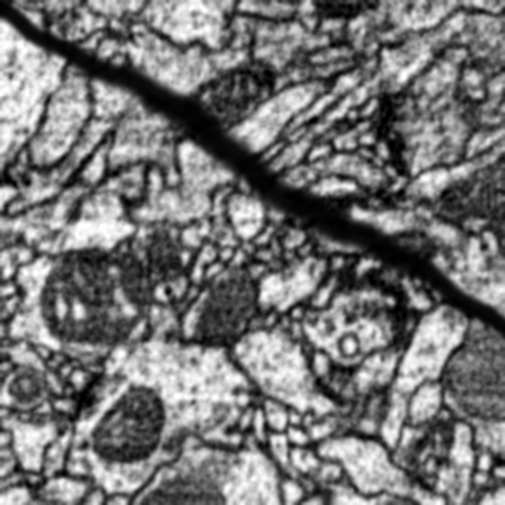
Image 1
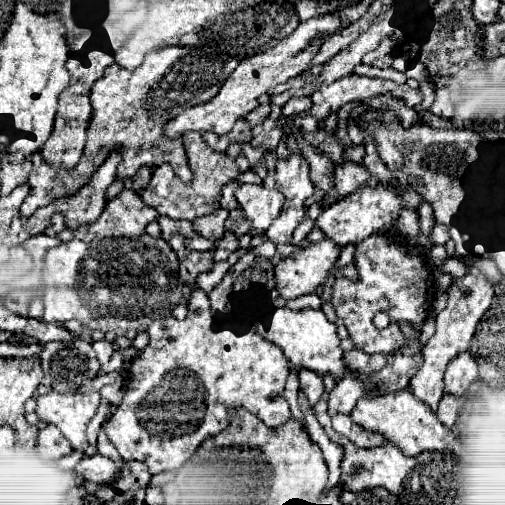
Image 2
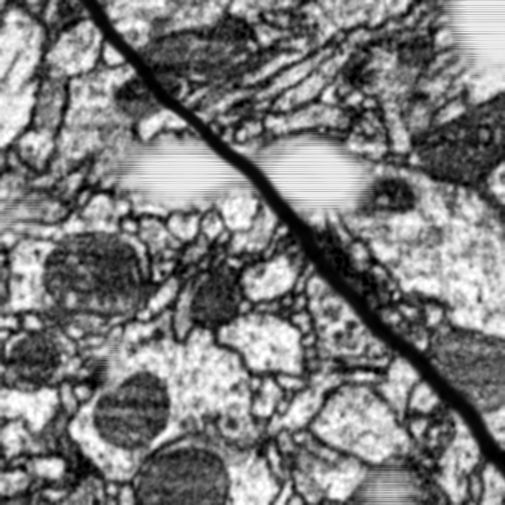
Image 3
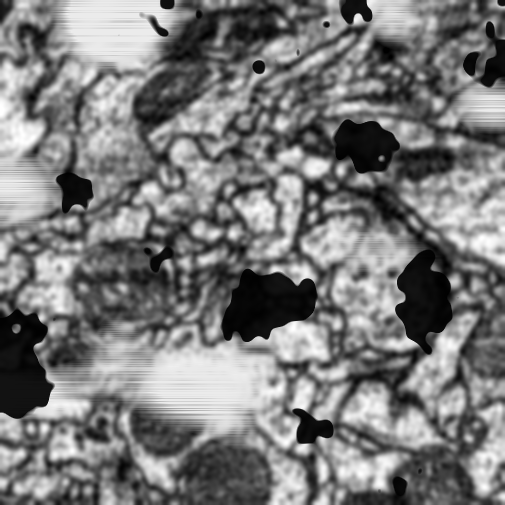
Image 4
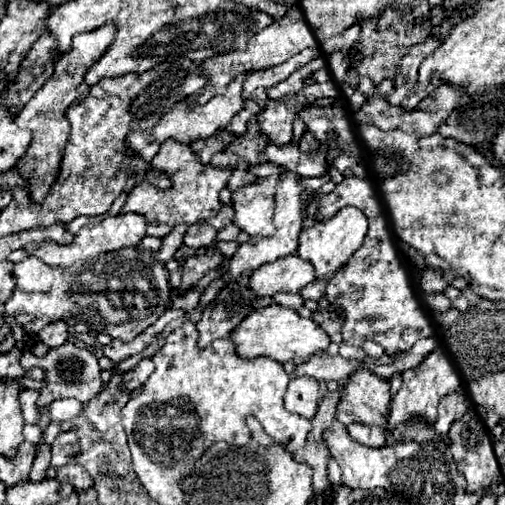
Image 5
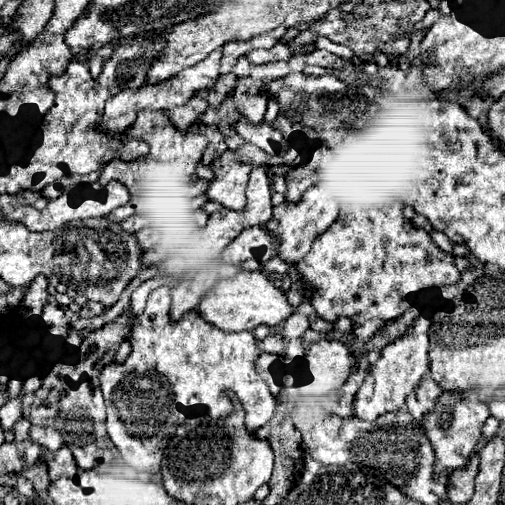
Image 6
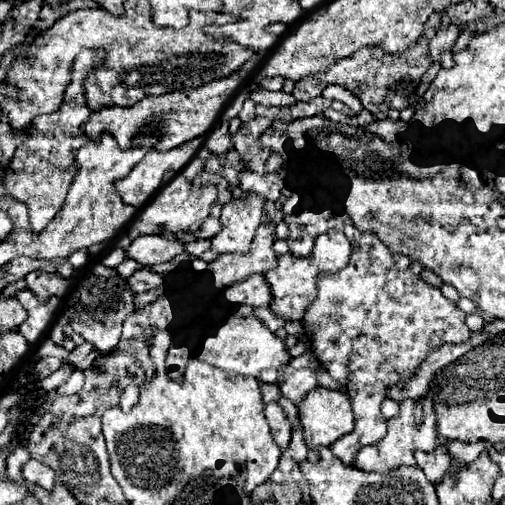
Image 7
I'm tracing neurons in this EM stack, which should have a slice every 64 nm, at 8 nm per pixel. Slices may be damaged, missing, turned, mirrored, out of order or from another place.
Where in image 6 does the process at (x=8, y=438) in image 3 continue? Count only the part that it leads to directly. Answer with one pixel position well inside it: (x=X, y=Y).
(x=70, y=400)

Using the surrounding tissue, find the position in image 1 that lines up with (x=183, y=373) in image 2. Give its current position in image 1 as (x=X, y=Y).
(x=141, y=402)

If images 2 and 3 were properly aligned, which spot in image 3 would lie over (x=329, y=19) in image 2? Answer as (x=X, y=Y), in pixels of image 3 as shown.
(x=291, y=44)

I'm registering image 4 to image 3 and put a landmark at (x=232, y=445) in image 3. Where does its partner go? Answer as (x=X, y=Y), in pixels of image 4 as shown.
(x=274, y=438)

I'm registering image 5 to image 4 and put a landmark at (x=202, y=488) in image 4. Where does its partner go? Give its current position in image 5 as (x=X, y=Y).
(x=202, y=489)

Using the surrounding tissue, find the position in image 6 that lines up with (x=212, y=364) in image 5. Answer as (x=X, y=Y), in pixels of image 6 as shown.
(x=189, y=330)

